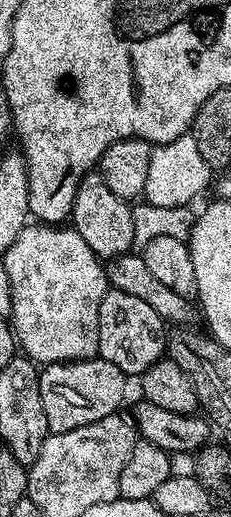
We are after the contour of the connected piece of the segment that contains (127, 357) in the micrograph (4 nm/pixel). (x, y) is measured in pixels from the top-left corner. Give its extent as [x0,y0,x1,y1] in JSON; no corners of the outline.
[98,290,168,377]

